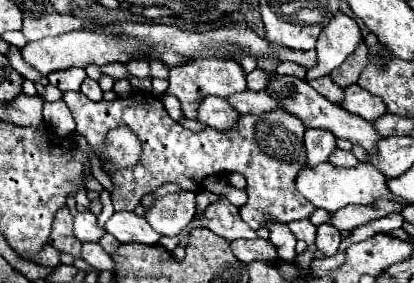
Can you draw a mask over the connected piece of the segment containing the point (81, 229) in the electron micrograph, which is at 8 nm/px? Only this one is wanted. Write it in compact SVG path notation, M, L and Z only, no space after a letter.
M76 211L74 215L74 235L86 243L86 241L100 241L104 231L96 223L96 215L90 211Z

